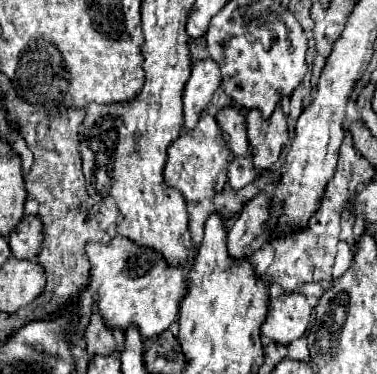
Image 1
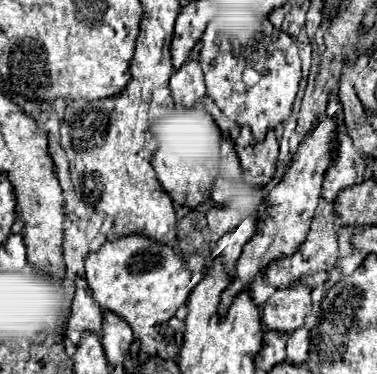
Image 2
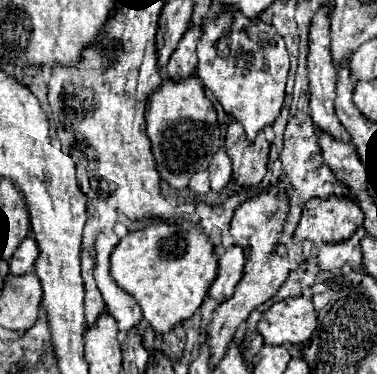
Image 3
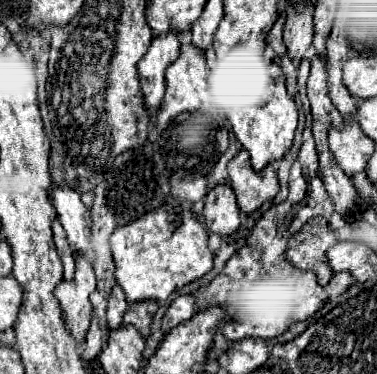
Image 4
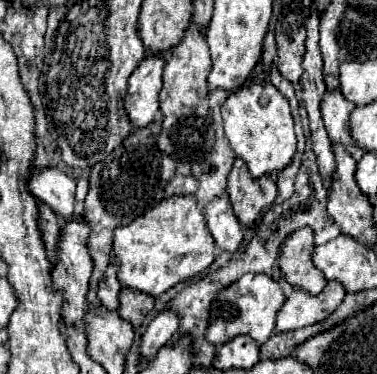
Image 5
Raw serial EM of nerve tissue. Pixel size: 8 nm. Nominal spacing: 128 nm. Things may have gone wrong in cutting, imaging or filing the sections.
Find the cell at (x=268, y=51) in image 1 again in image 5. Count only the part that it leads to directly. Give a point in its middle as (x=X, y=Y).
(x=259, y=124)

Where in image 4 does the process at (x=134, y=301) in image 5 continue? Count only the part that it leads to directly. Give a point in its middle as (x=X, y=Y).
(x=141, y=314)

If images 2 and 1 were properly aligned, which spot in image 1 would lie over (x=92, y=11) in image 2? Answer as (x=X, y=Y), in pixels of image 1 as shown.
(x=98, y=2)

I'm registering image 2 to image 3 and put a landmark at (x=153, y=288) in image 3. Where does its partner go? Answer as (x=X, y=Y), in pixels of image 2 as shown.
(x=135, y=291)

